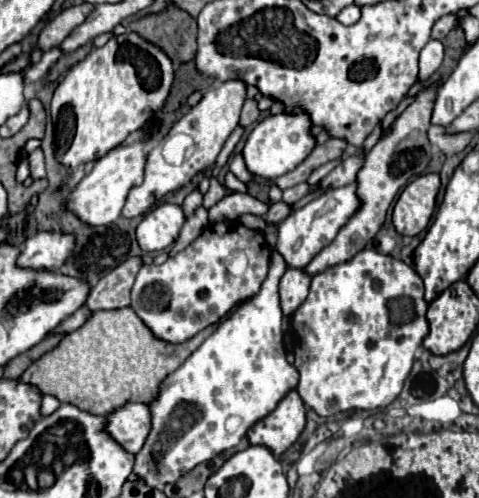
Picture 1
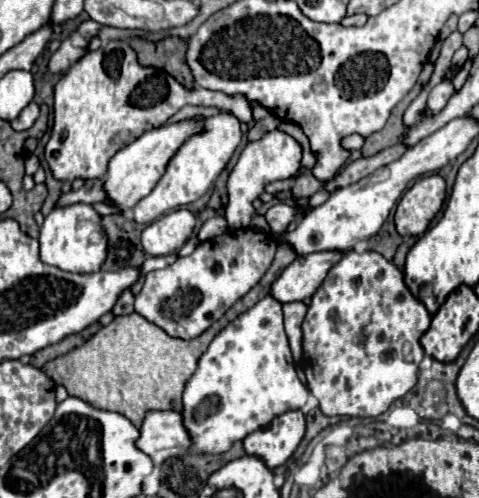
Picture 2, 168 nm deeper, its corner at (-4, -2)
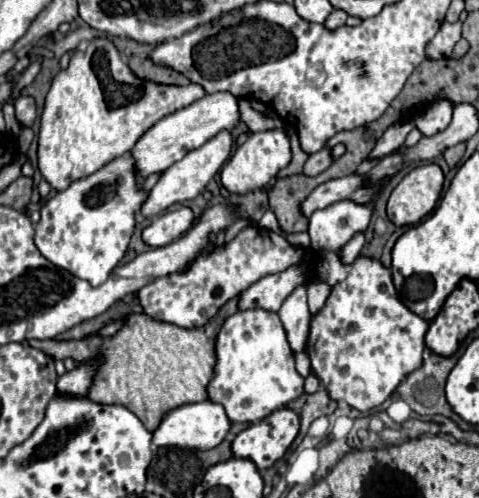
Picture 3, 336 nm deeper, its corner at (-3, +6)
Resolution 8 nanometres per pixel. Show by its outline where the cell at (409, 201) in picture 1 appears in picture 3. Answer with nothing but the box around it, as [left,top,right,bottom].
[387,164,443,226]

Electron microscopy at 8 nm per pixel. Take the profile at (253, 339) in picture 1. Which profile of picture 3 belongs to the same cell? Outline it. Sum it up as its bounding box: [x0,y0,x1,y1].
[209,310,303,422]

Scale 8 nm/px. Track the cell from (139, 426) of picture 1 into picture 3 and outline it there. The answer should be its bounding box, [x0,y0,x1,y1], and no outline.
[153,400,231,450]

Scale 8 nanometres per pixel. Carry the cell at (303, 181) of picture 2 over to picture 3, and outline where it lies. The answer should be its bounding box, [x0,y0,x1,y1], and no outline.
[303,148,333,176]

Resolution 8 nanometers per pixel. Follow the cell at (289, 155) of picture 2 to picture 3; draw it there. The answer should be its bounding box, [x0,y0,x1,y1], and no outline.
[221,130,291,194]

